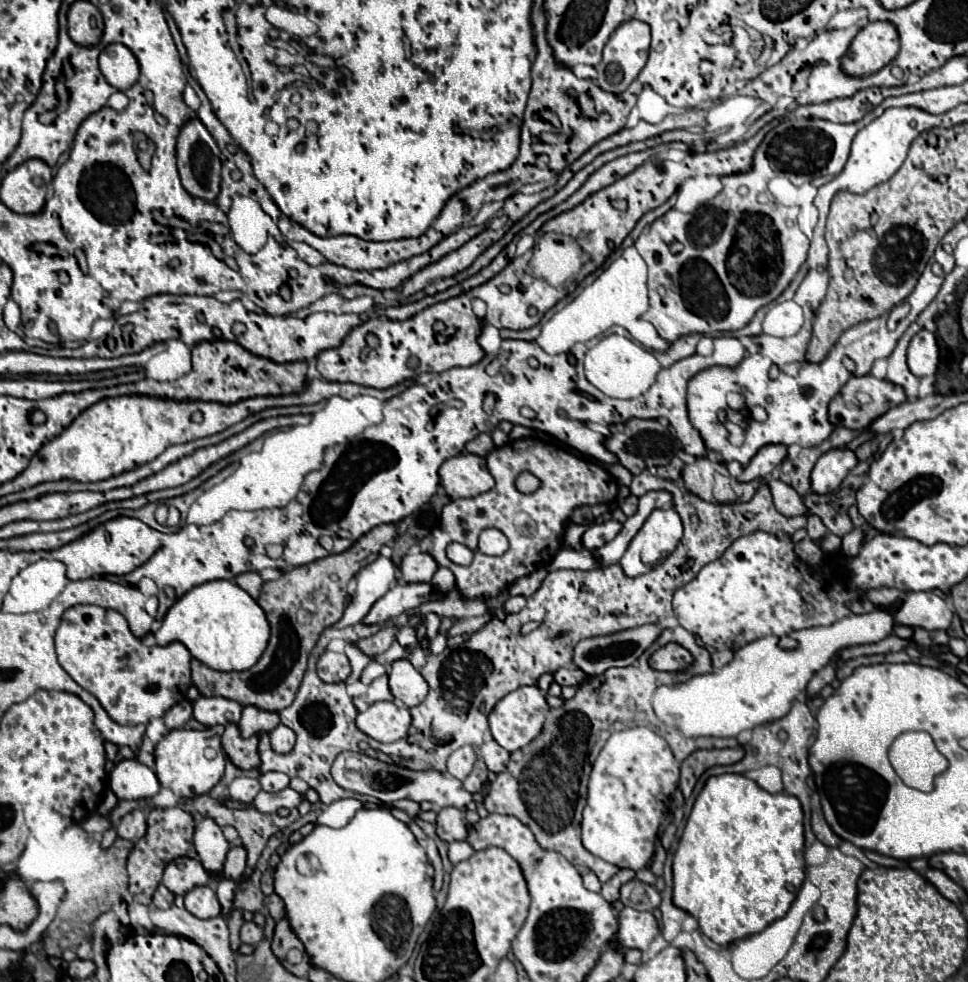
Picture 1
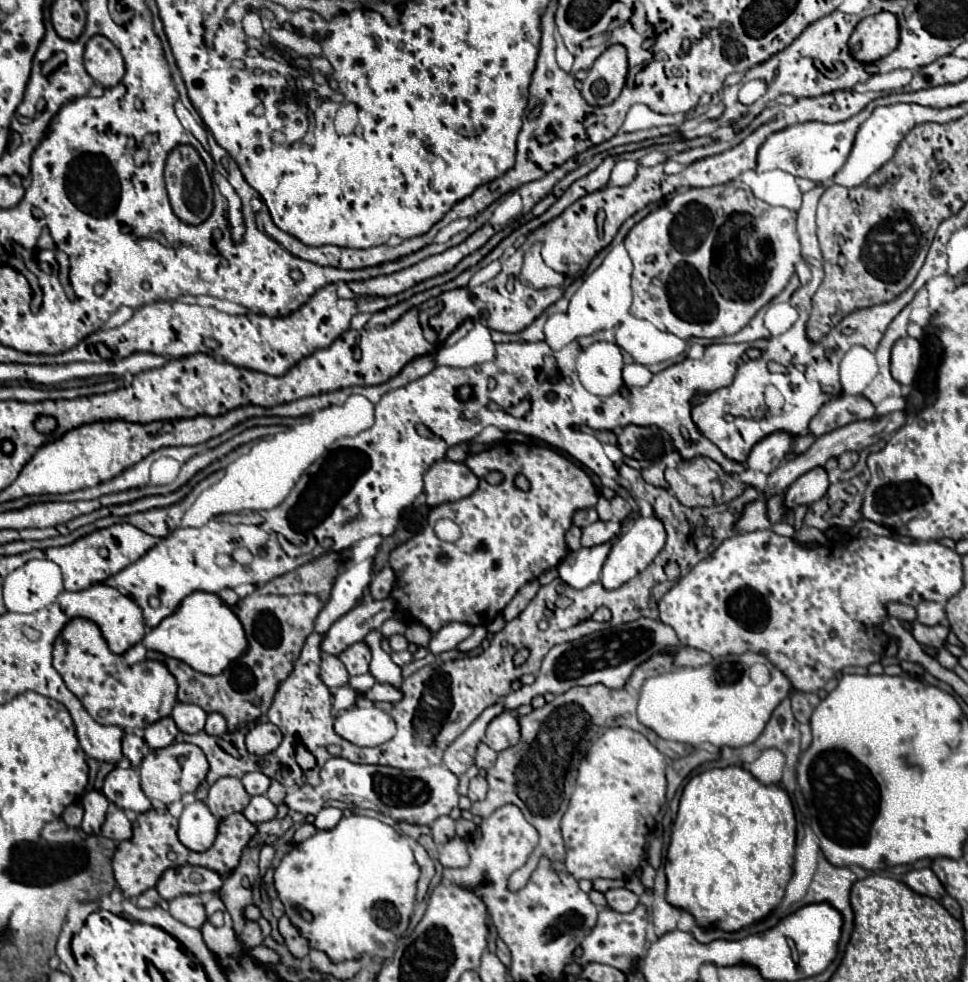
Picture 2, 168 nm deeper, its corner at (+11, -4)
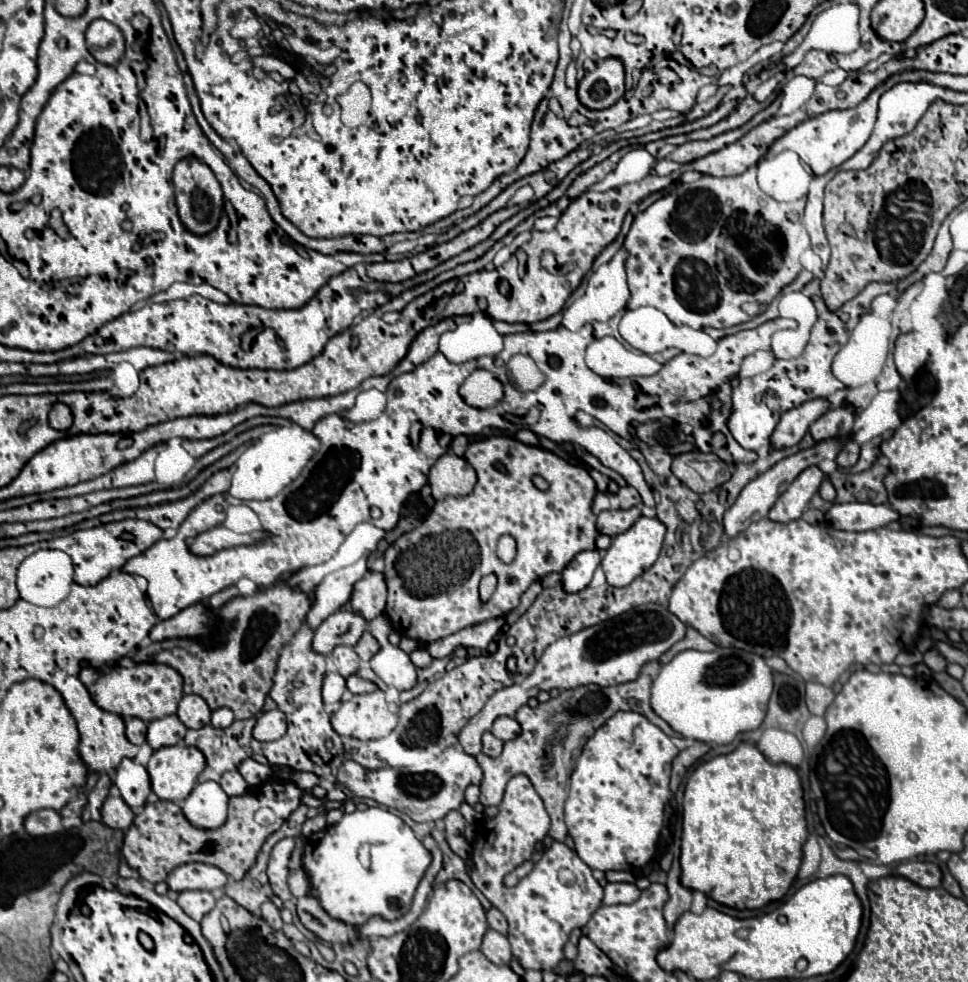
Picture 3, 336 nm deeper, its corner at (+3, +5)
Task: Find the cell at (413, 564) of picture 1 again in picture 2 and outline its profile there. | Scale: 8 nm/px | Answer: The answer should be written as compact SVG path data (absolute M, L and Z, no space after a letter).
M386 565L370 583L370 593L374 599L386 599L390 597L392 589L396 585L396 573L390 565Z

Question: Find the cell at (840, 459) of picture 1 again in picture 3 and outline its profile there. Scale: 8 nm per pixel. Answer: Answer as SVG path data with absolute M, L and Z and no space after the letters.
M810 466L804 472L798 474L798 478L786 488L786 492L776 500L776 504L770 508L768 518L774 522L792 522L802 516L806 506L810 504L812 496L818 492L822 484L822 470L818 466Z

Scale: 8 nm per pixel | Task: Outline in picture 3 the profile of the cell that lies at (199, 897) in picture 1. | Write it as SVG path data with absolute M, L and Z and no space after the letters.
M186 890L180 892L178 896L178 904L180 908L194 918L196 922L200 922L216 904L216 898L212 896L212 892L202 892L202 890Z

